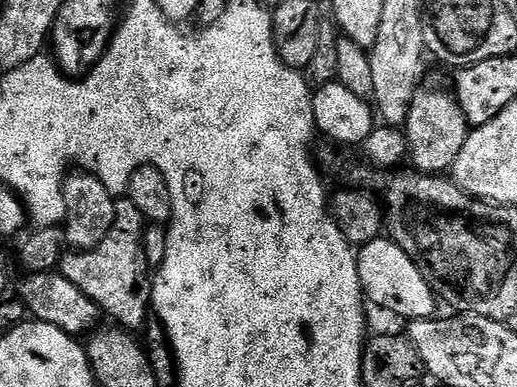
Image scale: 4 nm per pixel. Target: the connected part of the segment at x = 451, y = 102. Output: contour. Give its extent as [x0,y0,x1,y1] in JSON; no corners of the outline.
[404,88,468,175]

